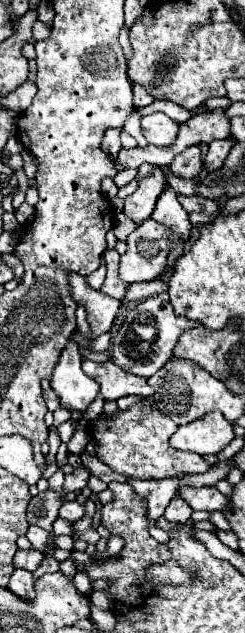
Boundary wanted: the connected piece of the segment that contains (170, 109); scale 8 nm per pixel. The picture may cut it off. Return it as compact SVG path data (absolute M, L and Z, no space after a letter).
M155 100L152 104L142 108L137 108L137 110L141 112L142 117L146 116L147 114L160 111L167 114L167 116L169 116L179 124L187 121L192 117L192 113L188 110L181 108L175 103L165 100Z

